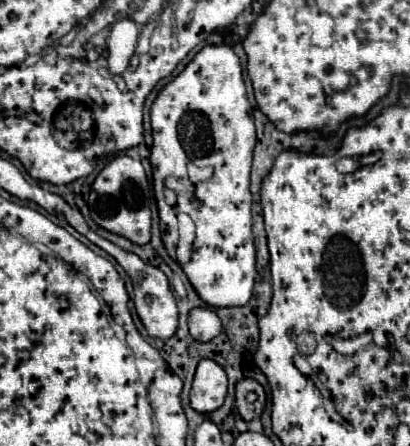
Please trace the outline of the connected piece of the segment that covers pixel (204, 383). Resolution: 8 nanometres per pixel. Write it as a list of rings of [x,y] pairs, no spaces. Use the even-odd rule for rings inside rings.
[[[201,359],[195,371],[189,403],[197,413],[211,413],[219,409],[227,395],[227,375],[213,359]]]

